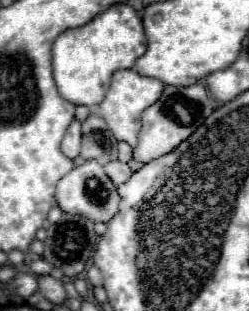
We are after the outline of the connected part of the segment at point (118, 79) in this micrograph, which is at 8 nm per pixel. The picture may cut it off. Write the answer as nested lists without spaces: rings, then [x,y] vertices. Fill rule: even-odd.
[[[117,70],[113,74],[113,80],[111,80],[111,86],[109,86],[109,92],[105,96],[105,100],[97,106],[99,114],[105,118],[109,130],[113,132],[113,136],[117,140],[123,140],[127,142],[129,146],[137,146],[137,138],[139,138],[139,126],[141,126],[141,114],[147,106],[155,104],[163,92],[165,84],[159,82],[157,78],[147,78],[147,76],[141,76],[137,74],[135,70]]]

